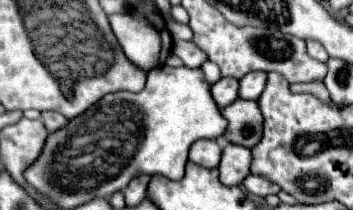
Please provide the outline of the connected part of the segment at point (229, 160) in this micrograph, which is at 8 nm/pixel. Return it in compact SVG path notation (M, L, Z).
M228 143L222 151L220 181L226 185L240 185L250 175L250 149Z

